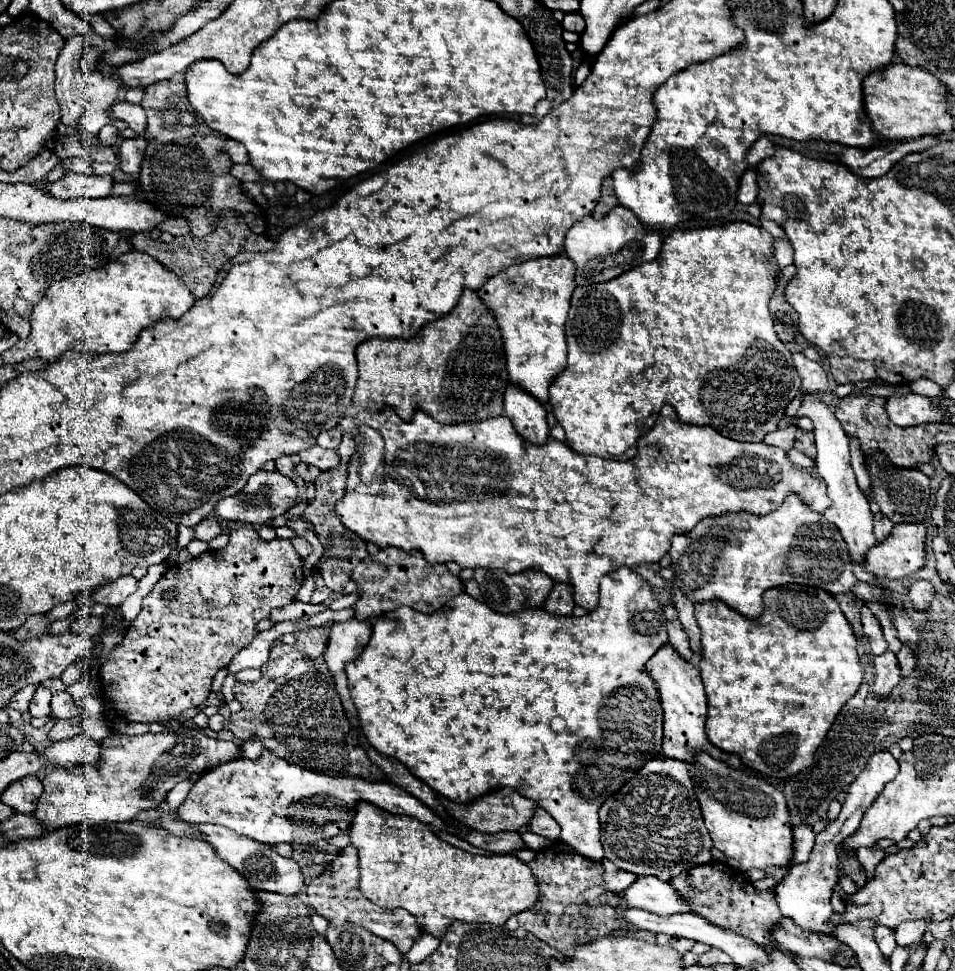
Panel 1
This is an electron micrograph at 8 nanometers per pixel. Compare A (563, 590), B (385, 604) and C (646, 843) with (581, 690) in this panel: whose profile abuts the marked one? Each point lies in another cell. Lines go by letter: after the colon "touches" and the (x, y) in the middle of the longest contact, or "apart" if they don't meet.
A: touches (556, 613)
B: touches (416, 609)
C: touches (605, 801)

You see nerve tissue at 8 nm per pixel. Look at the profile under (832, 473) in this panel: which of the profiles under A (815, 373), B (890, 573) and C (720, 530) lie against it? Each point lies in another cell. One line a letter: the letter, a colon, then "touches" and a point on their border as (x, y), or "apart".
A: touches (811, 393)
B: touches (866, 552)
C: touches (840, 534)

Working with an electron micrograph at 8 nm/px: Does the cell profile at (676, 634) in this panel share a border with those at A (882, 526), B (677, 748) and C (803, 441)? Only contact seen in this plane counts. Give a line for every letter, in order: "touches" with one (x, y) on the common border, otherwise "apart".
A: apart
B: touches (678, 653)
C: apart

